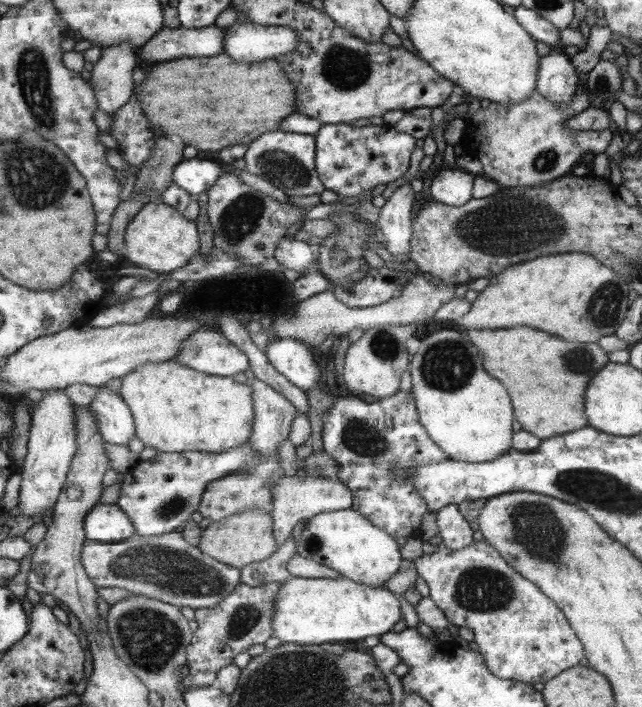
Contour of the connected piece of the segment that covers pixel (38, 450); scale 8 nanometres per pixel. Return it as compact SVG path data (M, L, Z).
M64 389L42 392L42 399L31 411L31 428L27 444L27 455L20 467L22 476L20 498L17 509L22 516L35 516L52 509L61 497L68 480L74 453L77 452L78 427L76 427L76 405L64 394Z

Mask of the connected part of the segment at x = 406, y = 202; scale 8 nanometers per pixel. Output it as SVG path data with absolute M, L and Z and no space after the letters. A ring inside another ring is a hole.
M408 181L398 187L388 198L380 212L375 225L382 232L384 246L399 262L409 260L409 238L412 230L412 208L414 208L415 192Z

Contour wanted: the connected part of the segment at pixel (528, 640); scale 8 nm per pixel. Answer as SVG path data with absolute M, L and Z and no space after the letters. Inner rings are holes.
M472 541L462 550L440 546L438 552L424 553L414 562L417 573L429 586L429 597L442 609L450 623L472 630L479 653L485 655L489 669L495 675L531 685L545 683L584 658L582 641L576 637L561 607L525 575L514 570L497 547L490 546L490 543Z

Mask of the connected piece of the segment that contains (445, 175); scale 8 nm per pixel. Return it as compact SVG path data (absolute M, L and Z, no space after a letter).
M442 168L435 174L430 186L430 196L450 206L462 206L473 198L476 177L460 168Z

